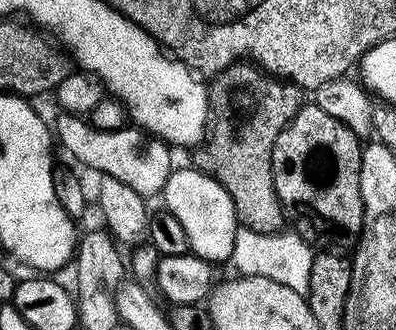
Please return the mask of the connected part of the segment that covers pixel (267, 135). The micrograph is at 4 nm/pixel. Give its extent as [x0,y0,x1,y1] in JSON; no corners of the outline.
[193,62,305,235]

